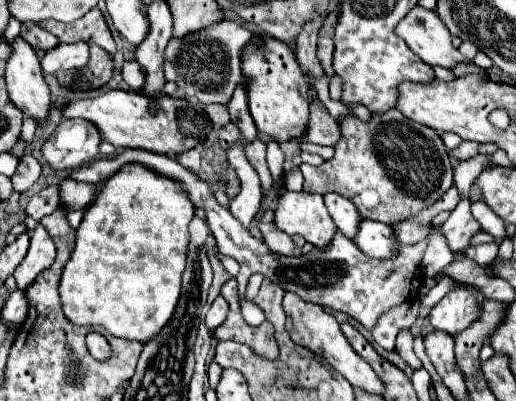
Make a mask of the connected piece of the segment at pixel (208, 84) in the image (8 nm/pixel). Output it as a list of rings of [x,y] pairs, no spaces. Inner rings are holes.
[[[223,19],[221,23],[209,25],[201,31],[189,33],[183,39],[171,39],[165,49],[165,81],[173,81],[187,99],[197,99],[205,105],[219,103],[227,105],[239,85],[241,75],[241,53],[251,41],[253,31],[245,25]]]

